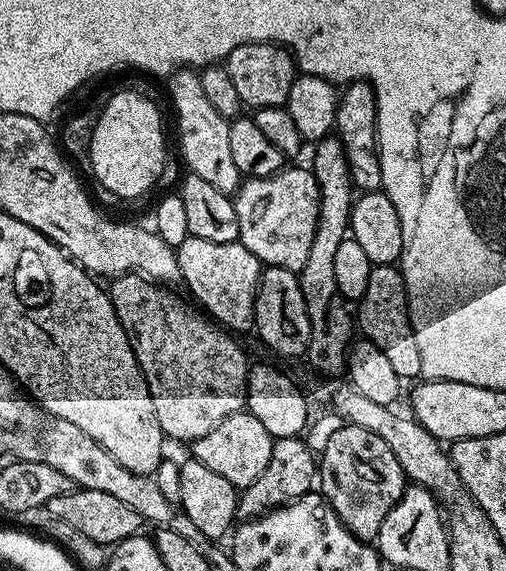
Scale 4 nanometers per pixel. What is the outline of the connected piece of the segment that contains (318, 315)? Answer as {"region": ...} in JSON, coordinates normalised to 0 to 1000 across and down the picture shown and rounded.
{"region":[[[648,236],[621,249],[623,270],[611,284],[626,313],[630,329],[630,389],[619,412],[619,433],[611,433],[611,454],[603,454],[603,468],[587,480],[591,501],[603,517],[603,531],[611,545],[615,592],[603,620],[619,644],[646,664],[662,664],[686,644],[686,620],[698,602],[698,548],[688,529],[678,525],[666,510],[666,489],[658,483],[658,459],[666,447],[666,433],[688,420],[694,391],[694,363],[698,357],[698,326],[690,306],[690,285],[682,278],[678,252],[668,238]]]}

